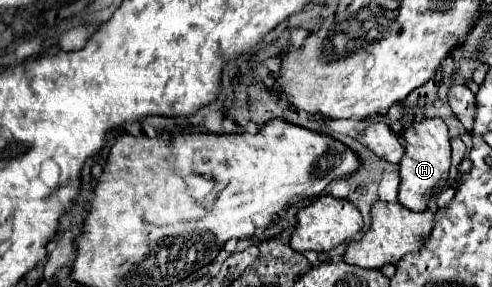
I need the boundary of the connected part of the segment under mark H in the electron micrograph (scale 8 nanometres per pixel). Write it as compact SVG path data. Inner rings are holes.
M423 119L421 123L413 123L403 131L405 137L405 157L401 159L401 183L399 183L399 203L411 211L423 211L429 205L429 199L439 193L447 179L449 179L449 169L451 169L451 143L449 143L449 133L447 125L441 119Z

